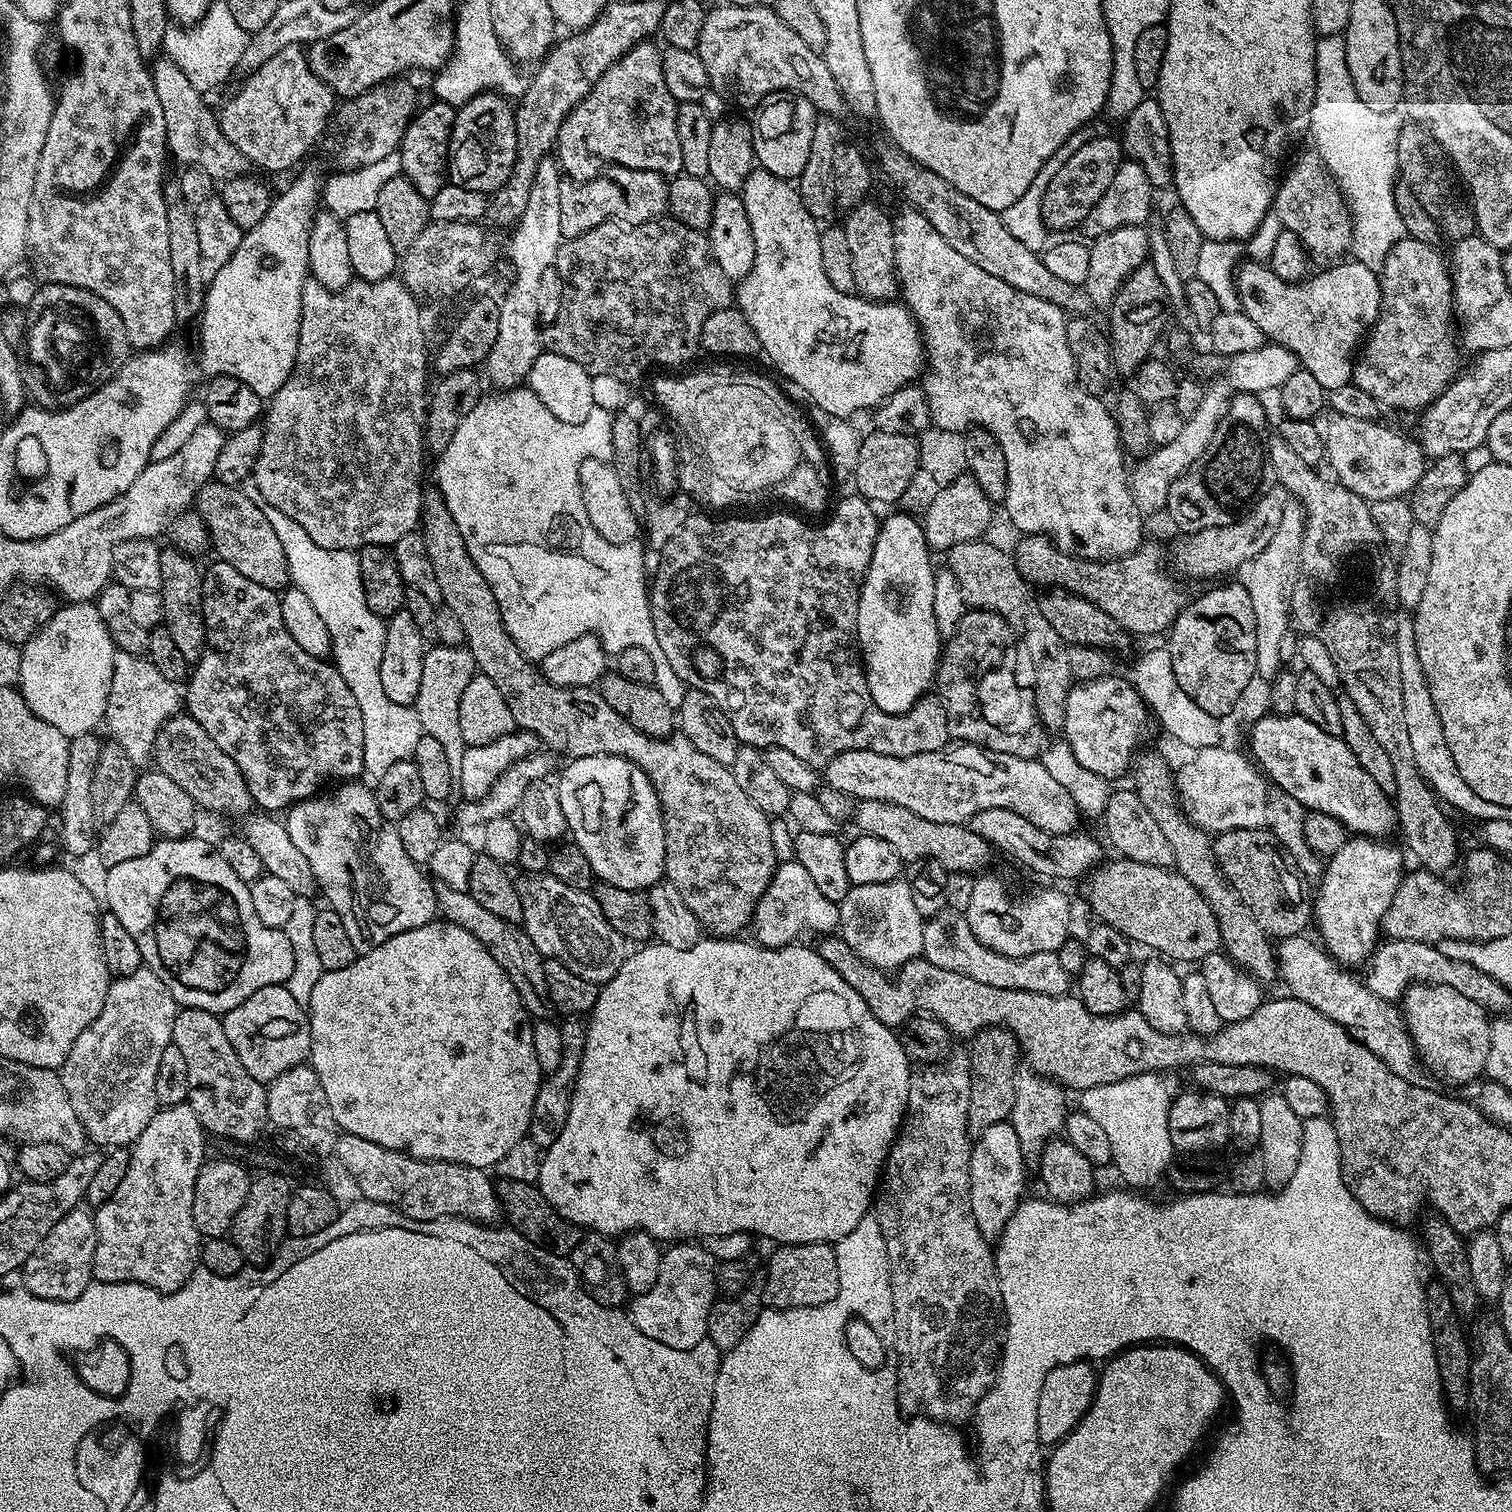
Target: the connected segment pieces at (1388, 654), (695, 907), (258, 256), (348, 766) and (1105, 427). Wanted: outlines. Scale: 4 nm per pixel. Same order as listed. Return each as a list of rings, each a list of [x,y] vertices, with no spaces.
[[[1272,439],[1267,441],[1267,446],[1275,483],[1302,505],[1305,515],[1302,562],[1292,599],[1295,623],[1301,624],[1307,635],[1318,638],[1318,642],[1330,650],[1330,658],[1334,658],[1334,666],[1338,666],[1343,695],[1358,706],[1358,714],[1362,714],[1366,726],[1370,726],[1370,734],[1378,738],[1390,758],[1396,787],[1396,823],[1399,835],[1404,835],[1408,843],[1407,851],[1416,855],[1421,869],[1447,873],[1447,868],[1455,864],[1457,867],[1462,851],[1444,813],[1445,805],[1418,770],[1416,751],[1410,742],[1410,726],[1406,726],[1396,641],[1396,564],[1387,556],[1382,534],[1378,526],[1374,526],[1369,501],[1346,490],[1346,486],[1335,479],[1319,476],[1319,471],[1306,466],[1284,440]]]
[[[431,491],[423,493],[424,507],[420,510],[418,530],[424,535],[426,554],[430,554],[430,562],[438,578],[440,600],[443,607],[449,608],[454,618],[458,618],[466,647],[476,663],[477,673],[490,678],[490,682],[494,682],[494,686],[502,690],[502,698],[506,698],[510,714],[514,714],[516,728],[534,734],[545,749],[553,753],[561,752],[564,758],[621,756],[637,764],[650,778],[664,815],[664,876],[672,883],[674,890],[682,894],[682,902],[690,906],[694,918],[698,918],[705,933],[716,938],[732,938],[743,933],[740,931],[743,928],[745,931],[751,925],[756,903],[770,886],[772,875],[778,867],[776,844],[772,841],[773,821],[762,810],[758,810],[758,806],[754,806],[750,798],[746,798],[742,786],[734,782],[731,767],[722,762],[714,762],[714,758],[702,754],[702,750],[698,750],[694,742],[690,742],[690,738],[683,734],[676,734],[671,738],[642,734],[642,730],[630,726],[630,722],[626,722],[626,718],[622,718],[618,710],[611,708],[595,687],[560,688],[557,684],[550,683],[544,677],[543,671],[536,669],[535,672],[528,657],[518,650],[518,646],[510,638],[500,617],[494,590],[490,590],[486,578],[482,578],[478,566],[474,566],[474,558],[470,558],[462,542],[458,522],[454,522],[439,491]]]
[[[312,168],[306,169],[305,172],[299,172],[297,171],[295,173],[297,176],[289,182],[288,189],[281,196],[279,193],[273,199],[270,210],[266,210],[262,222],[258,222],[258,226],[254,226],[244,232],[242,242],[238,242],[238,250],[234,250],[230,262],[226,262],[226,266],[222,266],[222,270],[218,270],[218,274],[214,274],[214,278],[207,281],[206,291],[204,293],[204,308],[200,311],[198,321],[198,327],[200,327],[201,370],[208,372],[207,375],[209,377],[229,376],[230,378],[238,378],[242,382],[246,382],[246,386],[250,386],[250,390],[254,390],[254,394],[258,394],[262,398],[271,398],[275,392],[282,390],[286,378],[290,378],[290,374],[294,370],[294,362],[298,354],[298,330],[300,329],[300,315],[302,314],[302,290],[304,289],[304,284],[310,279],[308,270],[310,229],[312,229],[312,219],[315,218],[322,204],[322,176],[320,178],[319,174]]]
[[[225,560],[212,562],[202,573],[205,649],[186,681],[186,712],[234,758],[242,778],[246,778],[253,805],[276,814],[279,808],[287,809],[297,800],[309,800],[333,782],[355,781],[356,775],[364,772],[362,710],[358,710],[358,698],[350,694],[350,686],[346,686],[346,678],[335,663],[306,654],[290,638],[282,622],[279,595],[273,589],[250,582]]]
[[[915,210],[895,213],[892,221],[894,230],[894,258],[896,259],[896,275],[898,288],[902,293],[903,303],[906,305],[916,323],[920,325],[920,335],[924,341],[926,353],[926,367],[922,372],[922,387],[926,394],[926,402],[930,406],[932,424],[942,430],[954,430],[955,432],[967,432],[970,428],[985,428],[998,438],[998,446],[1002,446],[1002,454],[1006,454],[1006,466],[1008,467],[1008,493],[1002,502],[1002,508],[1008,511],[1012,524],[1020,534],[1043,534],[1050,536],[1052,541],[1064,552],[1071,556],[1078,556],[1082,560],[1117,560],[1136,551],[1145,543],[1144,520],[1145,517],[1138,510],[1138,506],[1132,497],[1130,472],[1124,468],[1126,453],[1124,445],[1120,442],[1118,426],[1115,415],[1104,405],[1105,401],[1090,393],[1080,385],[1080,379],[1074,366],[1074,354],[1070,354],[1070,342],[1066,342],[1066,326],[1068,320],[1066,313],[1054,302],[1046,302],[1042,298],[1036,298],[1034,294],[1028,294],[1022,290],[1016,290],[1002,278],[994,278],[982,270],[982,266],[974,266],[970,258],[958,254],[930,222]]]

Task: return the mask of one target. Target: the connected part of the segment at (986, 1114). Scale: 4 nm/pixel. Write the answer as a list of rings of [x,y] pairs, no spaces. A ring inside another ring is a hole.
[[[984,1028],[971,1037],[968,1063],[970,1065],[970,1110],[968,1135],[983,1134],[986,1126],[1007,1121],[1014,1110],[1016,1078],[1022,1068],[1022,1053],[1016,1035],[1008,1028]],[[1021,1064],[1021,1065],[1020,1065]]]

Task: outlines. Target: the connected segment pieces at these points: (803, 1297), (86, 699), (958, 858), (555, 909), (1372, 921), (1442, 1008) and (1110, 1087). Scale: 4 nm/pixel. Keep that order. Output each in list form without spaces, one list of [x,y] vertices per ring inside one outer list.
[[[781,1244],[768,1260],[762,1300],[769,1309],[809,1308],[830,1302],[840,1289],[838,1258],[832,1244]]]
[[[65,603],[23,645],[18,690],[42,722],[58,726],[69,738],[96,732],[104,719],[117,651],[95,603]]]
[[[861,800],[857,803],[854,824],[860,827],[859,831],[863,835],[882,838],[882,842],[894,846],[901,861],[934,860],[942,862],[948,872],[976,874],[981,871],[984,848],[980,845],[979,834],[972,826],[930,822],[930,818],[918,818],[914,810],[906,810],[906,806],[877,800]]]
[[[528,874],[523,878],[516,885],[522,902],[522,927],[541,955],[562,962],[574,974],[598,986],[607,984],[624,965],[626,941],[606,922],[595,895],[573,890],[551,874]]]
[[[1353,835],[1323,865],[1316,900],[1314,896],[1314,924],[1320,927],[1319,939],[1328,955],[1341,965],[1363,965],[1372,957],[1382,936],[1386,910],[1406,875],[1405,853],[1388,843],[1392,842]]]
[[[1414,984],[1402,997],[1402,1011],[1416,1055],[1433,1077],[1441,1076],[1452,1084],[1463,1086],[1485,1075],[1486,1058],[1490,1054],[1490,1016],[1478,1006],[1478,1002],[1466,998],[1466,994],[1458,994],[1458,990],[1450,986]]]
[[[1143,1072],[1079,1093],[1079,1111],[1090,1114],[1094,1122],[1101,1124],[1102,1131],[1110,1138],[1112,1164],[1128,1184],[1148,1184],[1159,1176],[1161,1179],[1174,1159],[1168,1125],[1174,1092],[1168,1089],[1164,1079],[1163,1075]]]

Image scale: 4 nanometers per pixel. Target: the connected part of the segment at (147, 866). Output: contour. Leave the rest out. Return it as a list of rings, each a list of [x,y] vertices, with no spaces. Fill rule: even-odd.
[[[157,839],[142,858],[130,858],[130,862],[118,862],[118,866],[107,869],[103,873],[103,903],[126,926],[138,950],[142,950],[144,964],[166,982],[166,990],[180,1008],[223,1014],[242,1006],[262,986],[285,985],[296,954],[284,929],[266,926],[258,918],[250,899],[249,881],[238,878],[213,845],[211,848],[204,840],[192,839]]]

